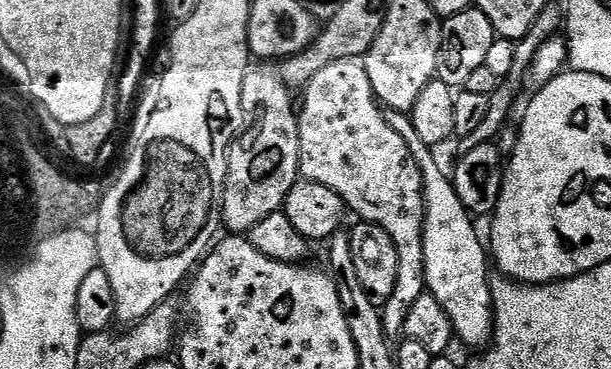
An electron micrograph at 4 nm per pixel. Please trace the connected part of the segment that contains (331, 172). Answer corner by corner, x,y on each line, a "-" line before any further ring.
353,58
337,60
329,64
329,68
321,68
321,72
317,72
317,76
307,82
302,94
303,106
301,102
298,111
300,175
317,184
325,184
325,188
333,188
333,192
341,196
348,211
352,215
356,214
356,219
385,228
385,232
389,232
389,240
393,240
393,248
397,248
397,284
393,284
393,292
382,303
381,311
388,339
398,339
405,328
409,308
413,308
417,296
424,294
427,289
425,252
422,250
426,210
421,172
405,140
397,136
393,128
389,128
386,113
378,101
371,97
373,84
369,84
369,72
365,72
362,61

